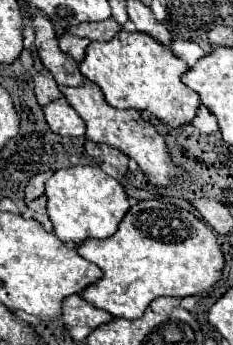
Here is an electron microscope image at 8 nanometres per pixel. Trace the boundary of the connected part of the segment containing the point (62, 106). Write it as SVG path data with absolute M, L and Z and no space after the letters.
M65 97L51 101L49 105L43 107L45 111L45 119L51 127L53 133L57 135L71 135L71 137L79 137L85 135L85 123L83 119L77 115L77 111L67 103Z

